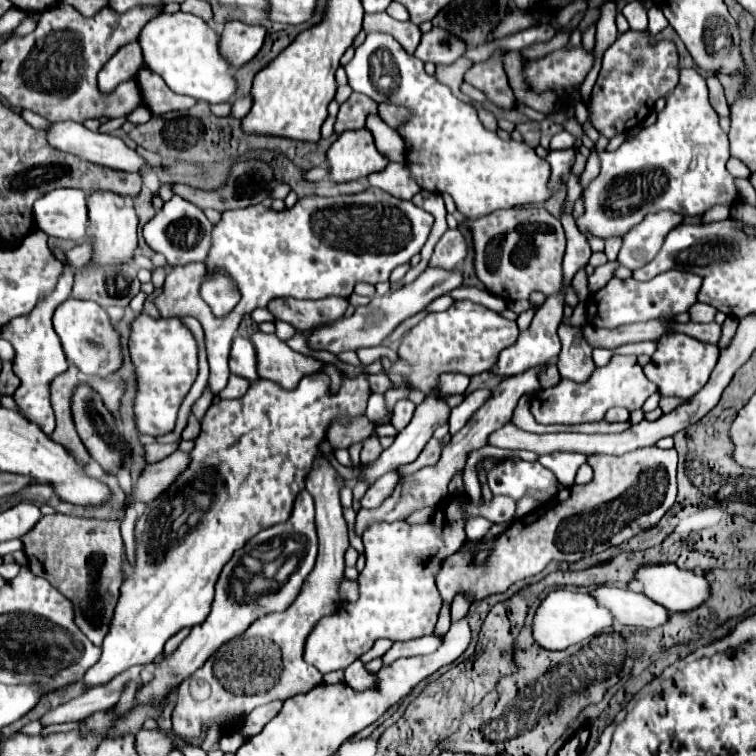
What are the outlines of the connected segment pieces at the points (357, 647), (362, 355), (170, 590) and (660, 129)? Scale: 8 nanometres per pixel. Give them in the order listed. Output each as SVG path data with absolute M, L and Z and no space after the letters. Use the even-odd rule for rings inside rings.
M449 495L435 509L429 523L373 523L363 535L367 563L359 573L359 599L355 603L343 601L333 615L327 615L313 627L313 635L305 641L303 659L321 673L329 673L349 667L381 637L409 641L431 635L441 611L441 595L435 577L441 571L443 561L467 543L465 521L469 515L491 517L491 523L509 523L515 517L515 505L507 495L493 495L491 501L481 497L479 503L469 495Z
M369 347L369 349L357 351L357 353L359 353L359 361L361 361L363 365L375 363L375 361L381 357L381 349L383 349L383 347Z
M321 371L305 375L293 391L285 391L269 379L257 379L243 397L229 401L219 399L207 409L201 419L201 433L195 439L195 447L189 451L189 467L179 473L167 491L147 503L137 517L135 567L119 589L121 595L103 641L103 655L99 663L85 673L85 683L103 685L131 665L153 663L163 653L163 645L169 637L183 627L195 627L207 619L217 577L233 557L233 551L243 547L259 531L285 523L291 517L295 497L305 489L305 479L321 455L319 445L325 441L329 425L339 417L357 417L365 413L371 395L369 373L359 373L355 377L341 375L339 391L329 393L329 389L331 381Z
M693 67L681 69L679 83L667 95L667 105L659 113L657 123L641 129L635 139L625 141L617 151L601 153L601 173L585 189L585 215L577 219L577 227L581 233L591 231L593 235L607 239L613 235L625 235L653 211L671 209L681 215L701 215L717 203L731 205L737 199L737 191L731 173L725 169L727 159L729 139L727 133L719 127L719 117L709 103L705 77Z

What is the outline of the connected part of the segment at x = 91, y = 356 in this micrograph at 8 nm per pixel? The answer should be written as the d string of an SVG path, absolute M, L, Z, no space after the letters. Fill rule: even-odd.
M69 297L65 303L61 303L53 315L53 329L61 339L65 357L79 367L85 375L101 375L107 379L113 371L121 367L121 347L119 347L119 335L115 333L109 315L105 309L101 309L93 301L77 301Z

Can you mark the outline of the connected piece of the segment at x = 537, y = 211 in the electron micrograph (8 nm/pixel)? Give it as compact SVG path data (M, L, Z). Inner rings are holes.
M515 207L493 211L481 219L463 219L471 231L475 249L475 275L491 291L507 301L529 299L531 291L543 291L547 297L557 293L561 283L561 261L565 255L565 233L561 221L541 207Z

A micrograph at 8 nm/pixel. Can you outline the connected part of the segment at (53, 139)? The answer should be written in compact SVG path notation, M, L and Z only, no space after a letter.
M75 121L51 123L49 127L43 129L43 133L45 133L45 139L51 147L57 147L59 151L77 155L81 159L87 159L87 161L93 161L93 163L99 163L99 165L105 165L105 167L111 167L111 169L139 171L139 167L145 165L145 159L137 151L129 149L119 137L107 135L107 133L93 133L93 131L89 131L87 127L83 127L81 123L75 123Z

